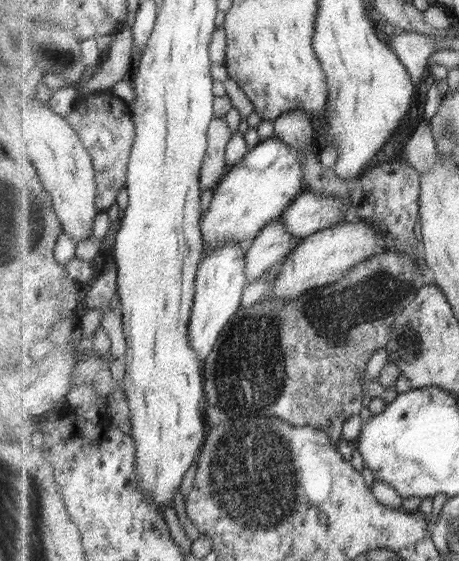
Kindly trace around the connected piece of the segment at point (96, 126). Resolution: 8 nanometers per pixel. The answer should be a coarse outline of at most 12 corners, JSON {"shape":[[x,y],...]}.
{"shape":[[90,94],[65,120],[96,169],[97,207],[118,203],[138,133],[128,103]]}

